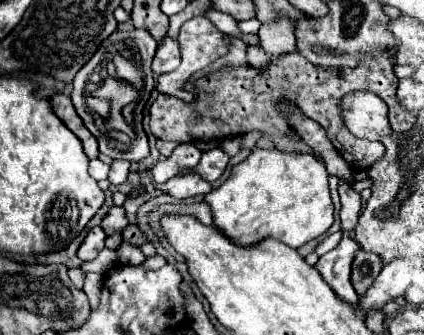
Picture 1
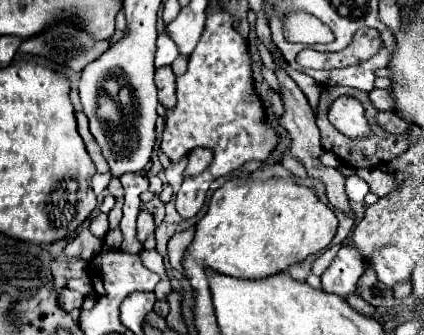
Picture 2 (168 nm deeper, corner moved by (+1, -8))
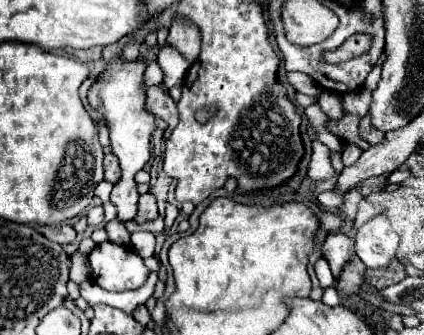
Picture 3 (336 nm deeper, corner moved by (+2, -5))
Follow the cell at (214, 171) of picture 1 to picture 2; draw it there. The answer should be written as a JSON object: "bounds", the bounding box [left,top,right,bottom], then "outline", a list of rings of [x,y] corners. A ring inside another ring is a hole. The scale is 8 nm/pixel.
{"bounds":[161,8,279,218],"outline":[[[227,8],[209,12],[207,30],[195,52],[189,56],[187,74],[177,78],[177,100],[177,108],[167,112],[161,150],[173,162],[181,160],[195,148],[213,150],[213,162],[207,170],[197,176],[187,176],[175,196],[175,208],[181,218],[193,218],[201,210],[213,180],[231,174],[231,170],[249,160],[265,162],[279,144],[279,130],[267,122],[265,108],[255,90],[249,44],[235,30],[233,14],[229,14]]]}

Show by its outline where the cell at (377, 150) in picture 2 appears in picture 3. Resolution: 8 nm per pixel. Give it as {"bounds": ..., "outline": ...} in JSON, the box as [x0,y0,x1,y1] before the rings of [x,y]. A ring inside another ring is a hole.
{"bounds":[326,113,370,149],"outline":[[[344,113],[342,119],[334,121],[334,119],[328,119],[326,127],[330,133],[334,133],[342,143],[354,143],[358,145],[360,149],[368,149],[370,143],[364,141],[360,137],[360,131],[358,131],[358,125],[360,125],[360,117],[358,115],[352,115],[352,113]]]}

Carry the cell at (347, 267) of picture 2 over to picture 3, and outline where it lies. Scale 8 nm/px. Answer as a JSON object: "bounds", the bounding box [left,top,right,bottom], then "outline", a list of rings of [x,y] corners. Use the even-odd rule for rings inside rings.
{"bounds":[322,233,356,281],"outline":[[[334,233],[326,239],[324,247],[322,247],[322,257],[330,263],[332,275],[338,281],[344,265],[356,257],[356,243],[352,237],[344,235],[344,233]]]}

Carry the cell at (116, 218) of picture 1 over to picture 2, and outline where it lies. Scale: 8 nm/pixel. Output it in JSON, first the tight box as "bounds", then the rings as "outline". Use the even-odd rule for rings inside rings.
{"bounds":[89,214,109,238],"outline":[[[95,214],[91,218],[91,228],[89,228],[97,238],[103,238],[109,230],[109,222],[107,222],[107,216],[105,214]]]}

